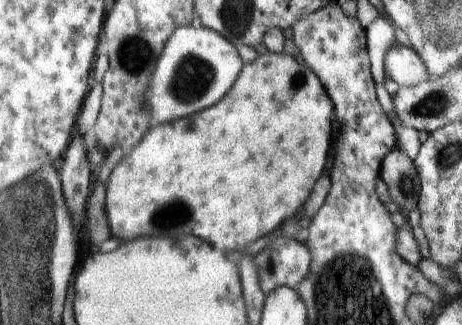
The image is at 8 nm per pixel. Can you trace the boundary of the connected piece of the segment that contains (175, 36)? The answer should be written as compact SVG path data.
M197 22L187 27L176 27L165 44L162 58L156 63L156 68L152 73L152 82L148 88L148 110L152 124L183 119L220 102L224 94L236 82L243 66L244 63L240 59L238 49L219 32L203 27Z

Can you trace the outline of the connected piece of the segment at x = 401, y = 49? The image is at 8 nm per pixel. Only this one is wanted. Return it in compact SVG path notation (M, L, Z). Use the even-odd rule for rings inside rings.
M399 42L386 54L384 68L385 73L399 86L414 86L431 78L419 54Z

